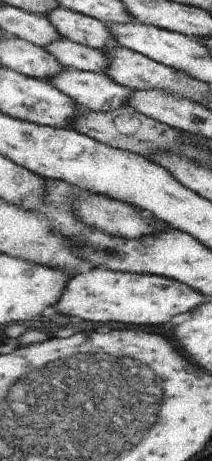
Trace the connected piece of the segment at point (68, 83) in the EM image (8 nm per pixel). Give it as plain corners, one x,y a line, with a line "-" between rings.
66,67
49,80
60,92
71,96
82,107
114,112
128,106
136,90
116,82
112,76

